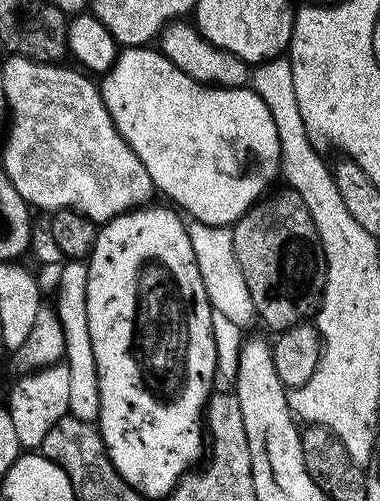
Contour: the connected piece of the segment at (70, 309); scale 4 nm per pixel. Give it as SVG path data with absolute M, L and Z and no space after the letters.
M79 260L66 261L61 270L61 279L55 291L55 309L64 334L64 356L69 368L70 417L83 422L96 421L99 417L100 394L97 380L96 360L93 358L92 341L89 338L87 300L87 267Z

